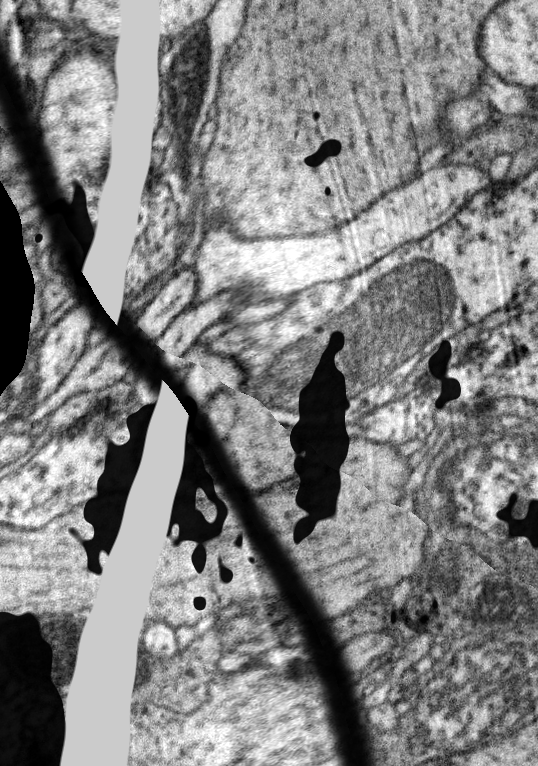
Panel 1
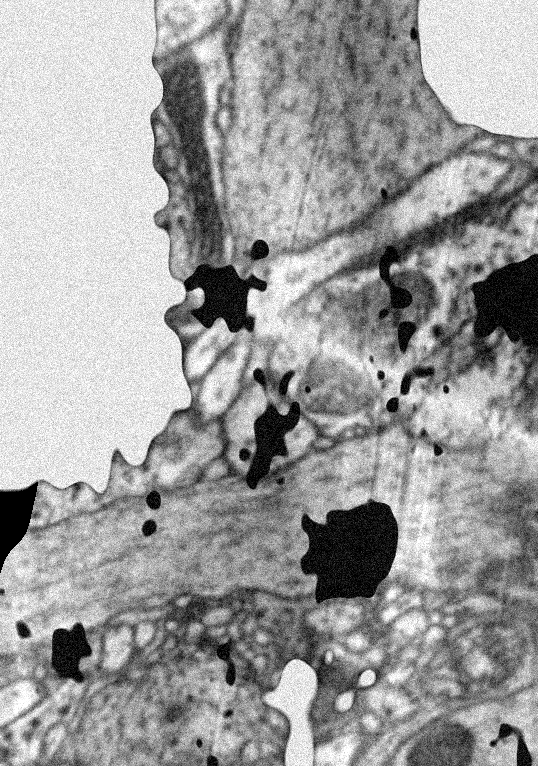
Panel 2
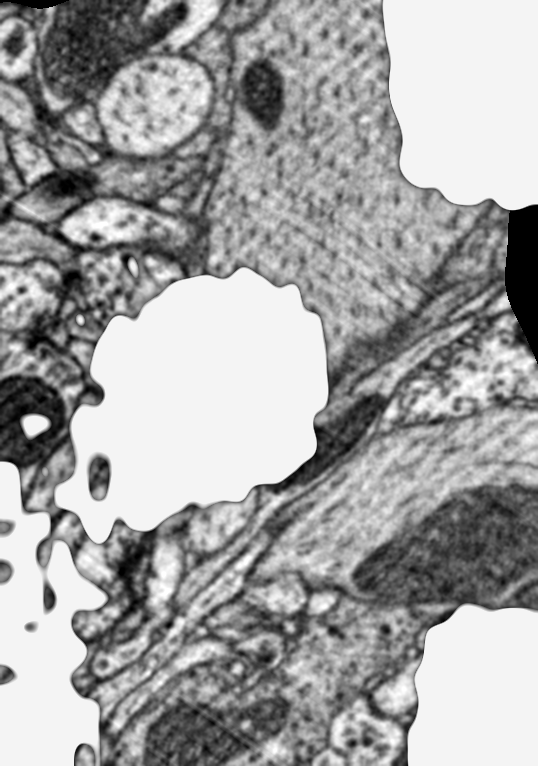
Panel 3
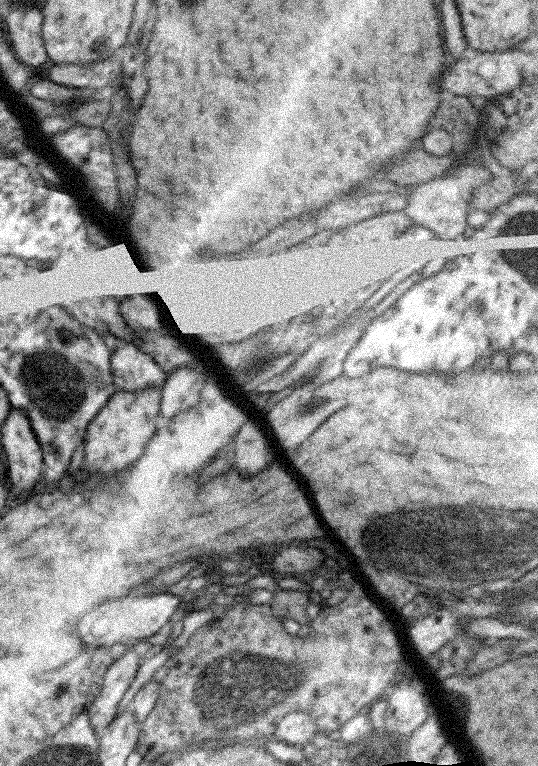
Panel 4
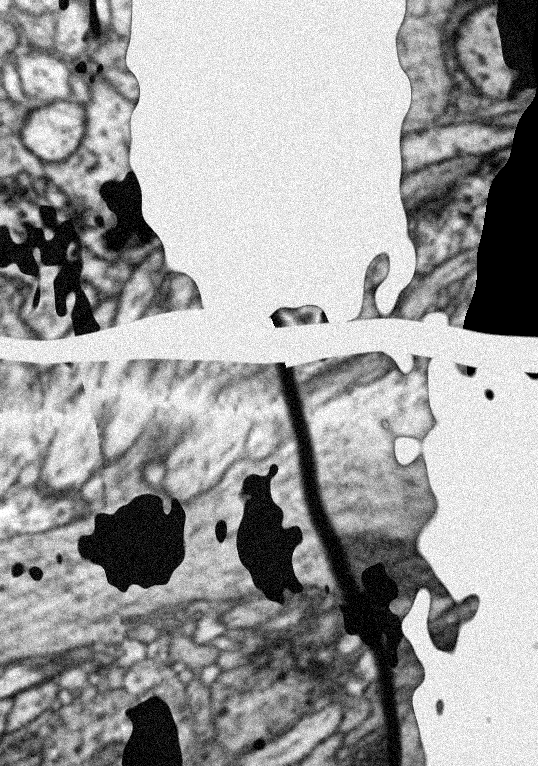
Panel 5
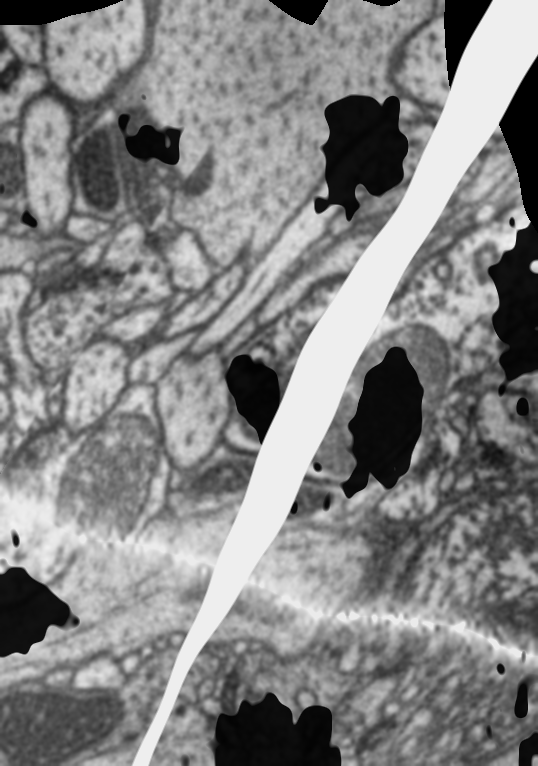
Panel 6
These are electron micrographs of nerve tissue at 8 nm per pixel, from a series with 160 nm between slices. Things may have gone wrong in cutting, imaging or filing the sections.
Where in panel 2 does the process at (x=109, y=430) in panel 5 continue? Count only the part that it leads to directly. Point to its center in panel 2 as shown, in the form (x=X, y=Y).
(x=220, y=390)

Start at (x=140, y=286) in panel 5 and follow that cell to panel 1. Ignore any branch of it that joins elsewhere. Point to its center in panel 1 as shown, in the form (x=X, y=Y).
(x=176, y=295)

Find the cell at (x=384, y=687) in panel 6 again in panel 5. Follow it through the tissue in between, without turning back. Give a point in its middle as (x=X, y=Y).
(x=251, y=613)

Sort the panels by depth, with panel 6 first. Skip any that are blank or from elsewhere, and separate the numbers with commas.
6, 1, 2, 5, 4, 3

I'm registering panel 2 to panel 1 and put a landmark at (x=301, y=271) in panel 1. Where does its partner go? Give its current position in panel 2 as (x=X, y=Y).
(x=289, y=285)

